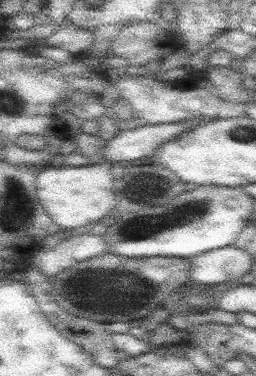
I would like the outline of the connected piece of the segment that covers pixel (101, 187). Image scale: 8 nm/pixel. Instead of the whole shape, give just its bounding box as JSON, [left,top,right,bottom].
[36,160,117,229]

